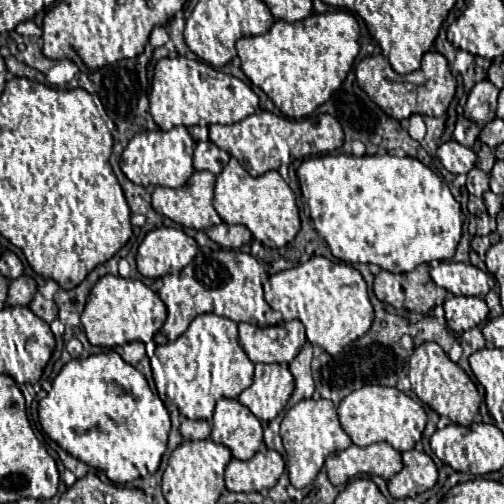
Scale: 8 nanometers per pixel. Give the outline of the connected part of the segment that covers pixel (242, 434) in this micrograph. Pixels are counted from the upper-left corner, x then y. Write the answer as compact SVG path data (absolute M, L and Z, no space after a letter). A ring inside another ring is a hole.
M221 398L215 406L211 440L225 444L237 460L249 460L263 442L263 428L247 406L235 398Z

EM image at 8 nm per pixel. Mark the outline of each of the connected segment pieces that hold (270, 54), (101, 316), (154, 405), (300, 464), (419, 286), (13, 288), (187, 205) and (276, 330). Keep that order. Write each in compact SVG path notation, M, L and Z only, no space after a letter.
M347 10L311 14L299 22L283 22L277 20L267 34L261 36L243 36L237 40L237 52L241 58L241 68L245 76L257 84L273 104L289 118L309 116L317 106L329 100L329 96L341 86L347 72L351 70L355 56L359 54L359 22Z
M107 274L99 278L91 288L85 310L81 314L81 324L91 344L101 348L113 348L135 340L139 342L153 340L159 328L163 326L165 318L167 318L167 308L157 292L153 292L141 280Z
M115 350L69 360L53 380L51 392L39 402L39 422L47 436L63 450L101 470L115 484L127 484L135 478L155 474L167 450L167 434L171 430L170 414L161 398L149 388L144 374L127 364Z
M301 400L291 406L281 420L281 438L287 452L287 472L295 488L305 488L315 480L329 454L341 452L351 446L351 438L339 424L335 404L331 400Z
M421 264L409 274L391 274L387 270L381 270L375 276L373 282L373 292L375 296L386 304L391 304L393 308L405 308L409 312L421 312L427 314L433 306L443 305L446 300L447 291L435 284L429 276L429 266Z
M19 276L9 282L7 306L29 306L35 292L37 292L35 280L31 276Z
M193 172L193 176L183 184L181 188L165 188L157 186L153 190L153 208L155 212L171 218L173 222L185 226L185 228L195 228L195 230L209 230L211 226L221 224L223 220L213 208L213 188L215 188L215 174L211 172Z
M299 320L259 328L253 324L239 324L239 344L251 362L289 364L307 341L305 328Z

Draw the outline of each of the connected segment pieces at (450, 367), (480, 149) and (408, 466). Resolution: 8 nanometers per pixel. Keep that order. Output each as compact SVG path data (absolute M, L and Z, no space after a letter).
M423 342L421 346L415 346L411 358L409 358L409 374L407 374L413 392L423 404L429 404L437 414L447 416L451 422L469 426L479 410L481 396L477 392L475 382L465 374L465 370L451 362L449 356L443 352L443 348L435 342Z
M475 142L475 146L473 146L473 150L475 150L475 154L479 156L479 168L483 170L483 172L489 172L491 168L493 168L493 164L495 164L495 154L493 154L493 150L487 146L487 144L483 144L483 142Z
M417 450L403 452L403 470L389 480L389 494L393 498L415 498L433 488L437 482L437 466L431 456Z

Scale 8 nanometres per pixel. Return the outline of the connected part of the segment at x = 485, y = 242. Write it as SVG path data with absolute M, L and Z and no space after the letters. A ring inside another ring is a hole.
M496 232L490 234L490 236L475 236L476 242L471 241L471 249L475 251L482 260L486 257L486 252L489 247L500 241L500 237ZM474 243L476 243L476 250L474 250Z

